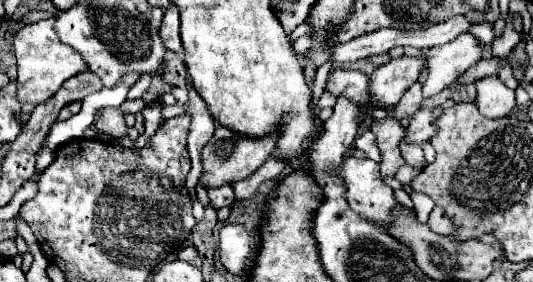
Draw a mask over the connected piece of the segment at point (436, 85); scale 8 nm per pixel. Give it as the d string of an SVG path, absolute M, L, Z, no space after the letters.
M461 33L455 41L447 45L429 49L427 53L427 81L423 83L423 97L433 97L443 89L449 89L457 77L473 67L481 59L481 43L469 35Z

